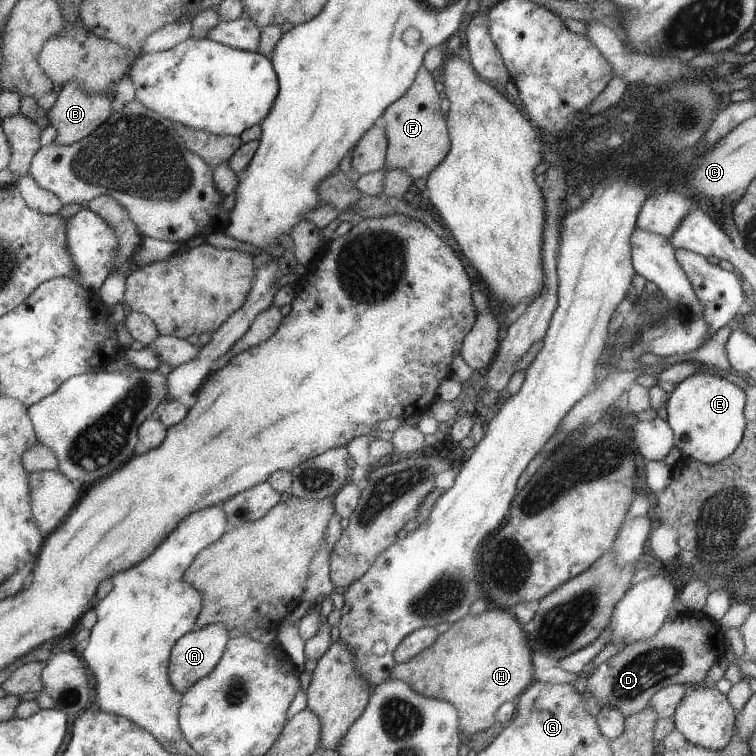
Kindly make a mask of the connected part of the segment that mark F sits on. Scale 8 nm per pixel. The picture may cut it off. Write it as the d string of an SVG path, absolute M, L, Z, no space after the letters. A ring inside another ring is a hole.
M421 65L413 84L383 112L385 121L386 153L384 170L405 169L412 173L413 179L427 176L451 150L445 118L439 110L439 94L433 88L431 71Z

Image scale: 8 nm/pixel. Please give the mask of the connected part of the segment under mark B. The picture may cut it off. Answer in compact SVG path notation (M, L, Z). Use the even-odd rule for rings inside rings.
M75 82L64 84L53 105L47 111L49 125L53 126L56 132L52 142L55 144L73 144L73 142L84 139L85 136L95 131L100 124L103 124L108 119L109 114L112 114L111 104L105 95L103 92L101 94L89 94L89 92L85 92L85 88L81 88Z

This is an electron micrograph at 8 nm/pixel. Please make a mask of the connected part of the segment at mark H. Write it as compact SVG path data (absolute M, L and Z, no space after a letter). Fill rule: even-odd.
M487 605L479 614L467 614L452 622L449 628L437 635L431 646L417 652L412 659L401 664L394 664L389 675L391 680L403 680L409 684L413 692L421 696L433 696L457 704L457 712L461 712L461 732L465 734L479 733L479 730L489 728L495 722L496 710L507 700L515 699L531 682L531 654L525 644L525 636L519 624L513 620L509 612L503 608Z

